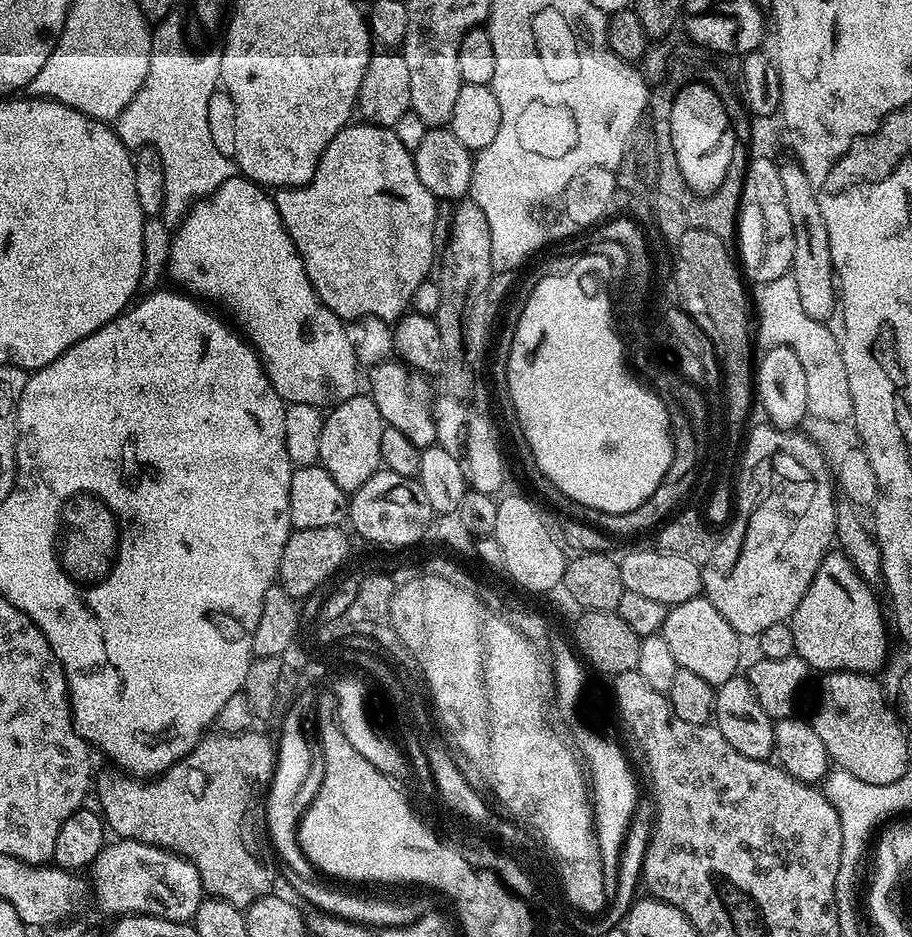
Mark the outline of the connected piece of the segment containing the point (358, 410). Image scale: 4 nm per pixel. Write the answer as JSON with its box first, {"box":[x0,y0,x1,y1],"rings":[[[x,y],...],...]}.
{"box":[318,394,385,494],"rings":[[[368,394],[351,396],[325,415],[322,439],[318,441],[318,463],[334,482],[338,482],[338,486],[342,486],[345,494],[358,491],[373,474],[381,471],[380,451],[385,427],[378,406]]]}

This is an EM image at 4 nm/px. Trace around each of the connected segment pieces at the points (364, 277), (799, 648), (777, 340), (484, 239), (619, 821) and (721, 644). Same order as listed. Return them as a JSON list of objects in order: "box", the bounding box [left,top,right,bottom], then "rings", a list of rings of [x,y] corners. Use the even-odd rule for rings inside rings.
[{"box":[275,122,438,322],"rings":[[[367,122],[349,123],[347,128],[343,128],[336,137],[326,146],[326,150],[321,154],[318,166],[314,170],[314,178],[310,178],[308,184],[303,184],[300,188],[282,188],[275,193],[276,209],[298,250],[298,254],[304,263],[306,274],[322,302],[335,316],[339,316],[345,322],[353,322],[361,317],[373,316],[376,319],[387,322],[395,322],[409,311],[414,294],[422,282],[429,279],[431,270],[434,268],[434,261],[438,256],[438,244],[436,248],[436,204],[437,197],[432,195],[426,186],[422,186],[422,178],[418,178],[418,170],[413,153],[398,142],[398,134],[391,127],[384,127]]]},{"box":[790,550,888,674],"rings":[[[829,550],[822,558],[822,566],[818,566],[818,574],[814,574],[814,582],[810,582],[806,594],[802,594],[802,602],[798,602],[790,621],[796,655],[807,662],[809,668],[820,674],[879,673],[879,668],[888,656],[888,636],[884,633],[884,616],[880,613],[880,604],[872,592],[875,591],[865,584],[863,578],[854,570],[850,558],[846,558],[839,550]]]},{"box":[754,273,852,423],"rings":[[[791,273],[774,282],[759,285],[754,292],[754,306],[758,308],[756,340],[764,348],[786,345],[794,350],[805,371],[806,404],[809,415],[815,420],[840,423],[852,415],[852,399],[846,377],[845,363],[839,339],[831,334],[824,322],[810,319],[801,307],[796,282]]]},{"box":[434,200,495,402],"rings":[[[471,200],[461,201],[455,208],[448,242],[445,248],[443,245],[438,264],[440,304],[434,319],[442,336],[443,366],[440,374],[444,376],[445,393],[451,400],[464,402],[472,398],[470,396],[474,392],[482,362],[486,359],[482,338],[489,330],[492,310],[484,306],[484,293],[495,268],[492,262],[493,250],[490,249],[488,216]]]},{"box":[588,731,638,897],"rings":[[[597,731],[594,734],[594,746],[592,750],[588,750],[588,760],[592,760],[592,772],[596,772],[596,820],[600,820],[600,852],[604,852],[604,880],[608,880],[607,893],[610,897],[615,894],[619,876],[620,852],[623,850],[628,827],[638,803],[637,773],[623,747],[615,739],[613,740],[606,740]]]},{"box":[662,594,742,686],"rings":[[[703,594],[690,598],[688,602],[671,605],[664,619],[662,635],[666,638],[671,652],[674,653],[674,662],[678,662],[680,668],[691,670],[693,674],[699,674],[702,678],[706,678],[706,682],[714,686],[730,682],[730,678],[741,671],[740,643],[742,643],[742,637],[739,632],[732,629],[730,622],[726,622],[726,618],[722,618],[722,614],[718,614],[714,602],[710,602]]]}]

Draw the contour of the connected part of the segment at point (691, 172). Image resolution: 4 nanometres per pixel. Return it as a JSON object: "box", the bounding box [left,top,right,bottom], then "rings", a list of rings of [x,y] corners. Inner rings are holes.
{"box":[666,83,733,194],"rings":[[[706,83],[685,84],[669,108],[666,138],[674,146],[678,170],[688,189],[697,194],[716,192],[726,178],[728,156],[733,153],[732,132],[728,132],[728,120],[724,120],[724,111],[716,104],[716,95],[708,92]]]}

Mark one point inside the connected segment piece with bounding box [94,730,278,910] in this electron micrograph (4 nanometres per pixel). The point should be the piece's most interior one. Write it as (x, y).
(210, 808)

